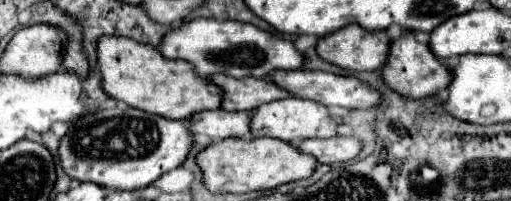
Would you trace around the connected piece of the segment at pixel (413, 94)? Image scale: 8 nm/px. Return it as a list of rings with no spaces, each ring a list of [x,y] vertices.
[[[405,30],[397,40],[391,42],[389,58],[387,58],[385,66],[383,66],[381,78],[399,96],[411,98],[411,100],[421,100],[421,98],[433,96],[439,90],[447,88],[447,84],[449,84],[449,70],[445,70],[445,64],[439,58],[433,56],[433,52],[429,50],[429,44],[417,42],[413,32]]]

